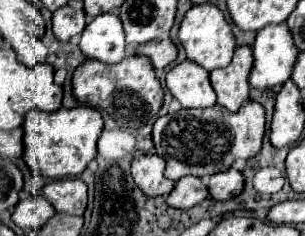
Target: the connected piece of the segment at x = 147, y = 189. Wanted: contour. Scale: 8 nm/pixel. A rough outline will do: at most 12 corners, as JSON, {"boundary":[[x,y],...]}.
{"boundary":[[139,154],[131,176],[147,196],[167,196],[175,182],[163,176],[165,160]]}

